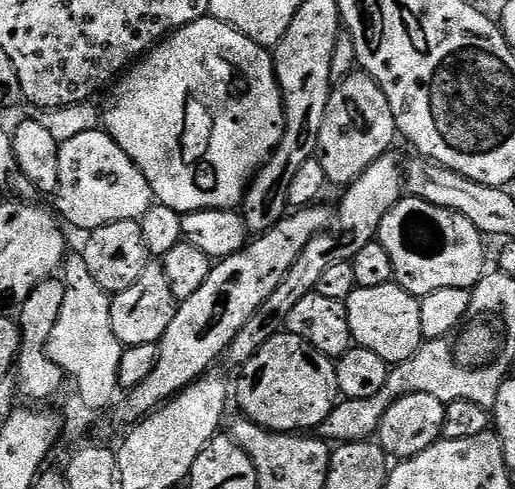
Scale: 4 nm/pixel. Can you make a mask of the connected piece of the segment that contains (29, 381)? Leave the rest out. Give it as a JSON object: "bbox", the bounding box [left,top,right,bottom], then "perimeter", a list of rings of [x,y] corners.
{"bbox":[16,277,66,403],"perimeter":[[[53,277],[40,283],[19,308],[20,351],[16,370],[20,381],[19,394],[24,399],[26,397],[25,400],[30,403],[54,398],[61,391],[64,380],[66,381],[64,370],[58,364],[54,364],[46,352],[48,337],[56,324],[62,302],[64,302],[64,293],[63,280]]]}

